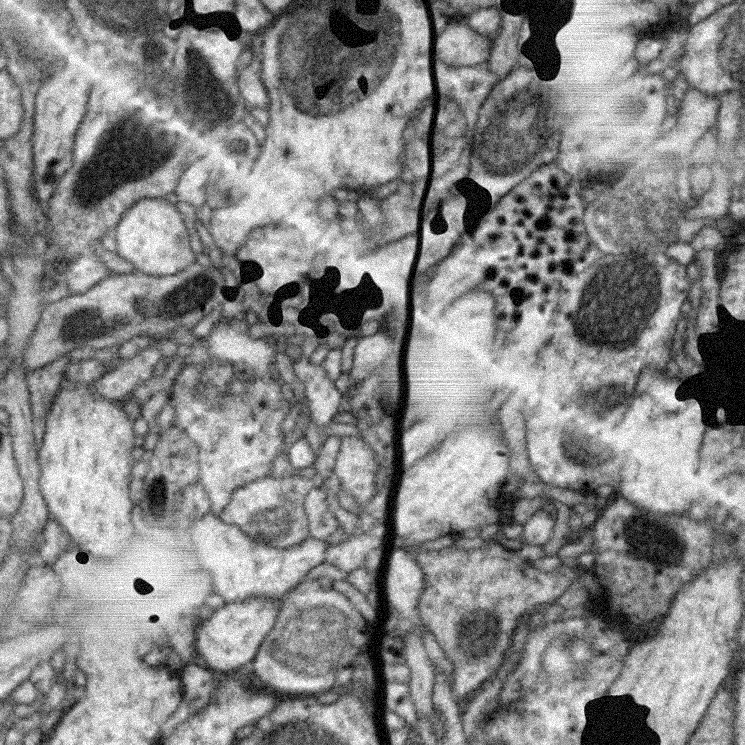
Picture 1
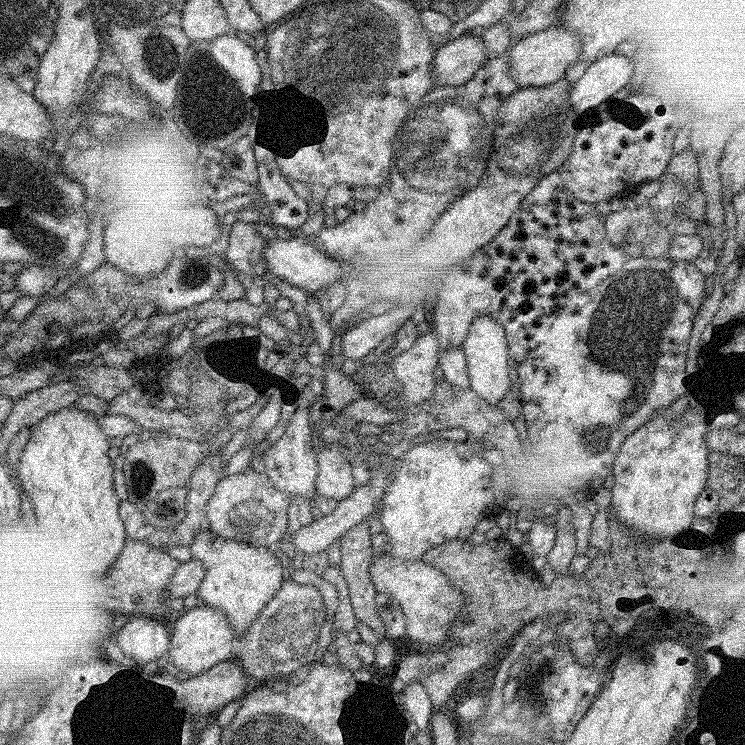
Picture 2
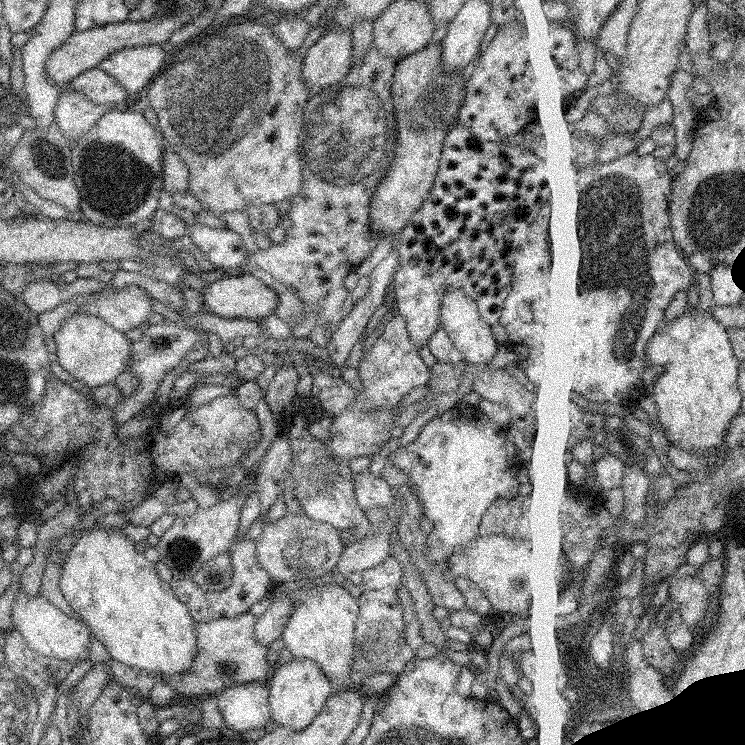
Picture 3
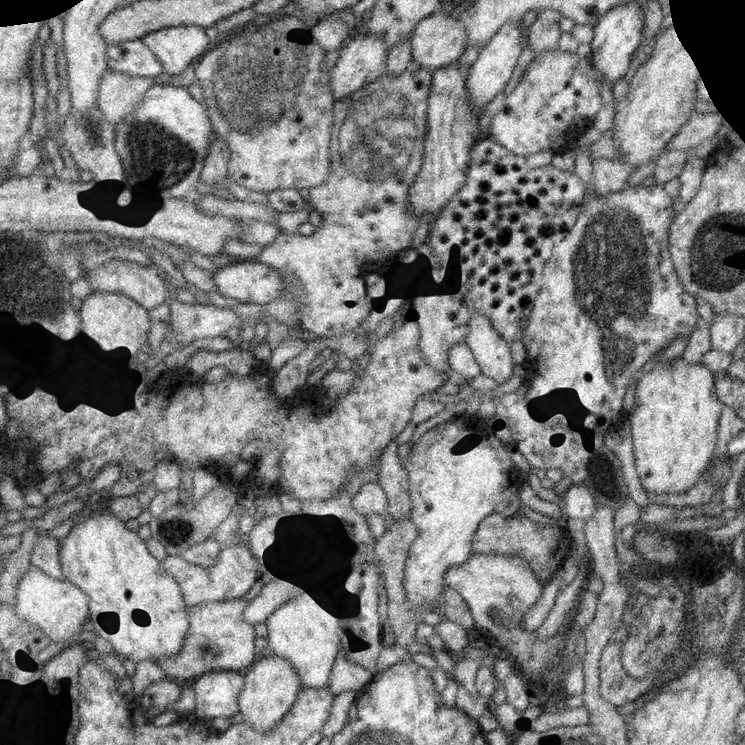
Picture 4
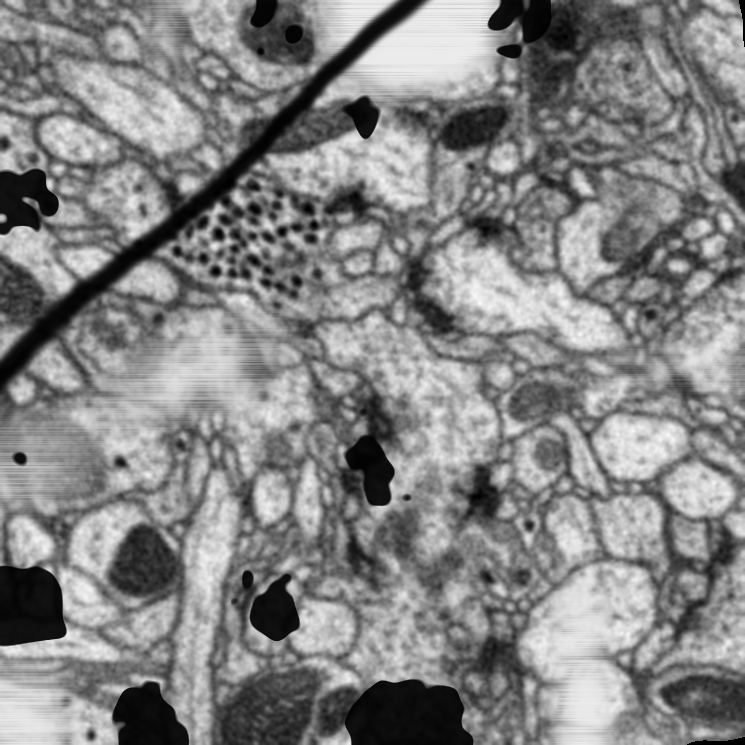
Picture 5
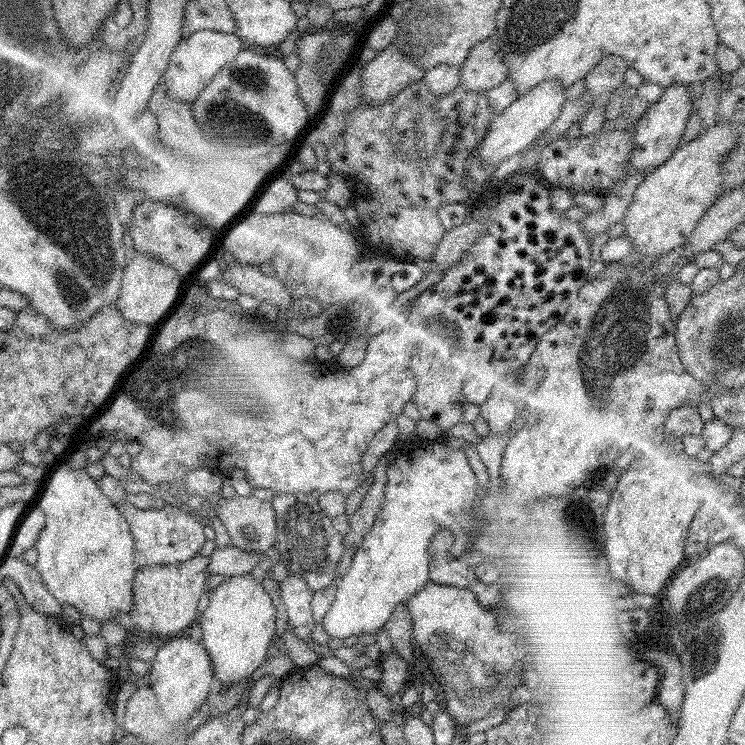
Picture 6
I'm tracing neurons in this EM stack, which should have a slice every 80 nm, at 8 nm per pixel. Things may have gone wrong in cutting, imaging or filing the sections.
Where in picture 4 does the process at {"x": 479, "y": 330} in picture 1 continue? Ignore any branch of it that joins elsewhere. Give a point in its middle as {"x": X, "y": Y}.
{"x": 492, "y": 353}

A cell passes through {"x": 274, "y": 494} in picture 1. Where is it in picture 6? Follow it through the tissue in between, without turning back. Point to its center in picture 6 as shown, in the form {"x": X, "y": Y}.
{"x": 251, "y": 524}

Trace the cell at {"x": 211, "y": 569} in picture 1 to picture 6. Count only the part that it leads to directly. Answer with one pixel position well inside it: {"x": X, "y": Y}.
{"x": 237, "y": 625}

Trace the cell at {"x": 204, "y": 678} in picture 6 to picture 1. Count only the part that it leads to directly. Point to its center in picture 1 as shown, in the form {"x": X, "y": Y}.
{"x": 228, "y": 641}

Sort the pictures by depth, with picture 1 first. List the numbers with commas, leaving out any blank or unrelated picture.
1, 2, 3, 4, 5, 6

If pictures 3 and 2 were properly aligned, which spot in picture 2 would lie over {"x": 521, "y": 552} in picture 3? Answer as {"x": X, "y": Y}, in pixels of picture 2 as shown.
{"x": 456, "y": 597}

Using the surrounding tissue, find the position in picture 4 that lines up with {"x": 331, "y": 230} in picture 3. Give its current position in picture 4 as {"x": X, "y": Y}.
{"x": 357, "y": 226}

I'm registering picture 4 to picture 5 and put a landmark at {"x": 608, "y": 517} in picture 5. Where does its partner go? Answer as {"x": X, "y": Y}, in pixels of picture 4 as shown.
{"x": 233, "y": 616}

